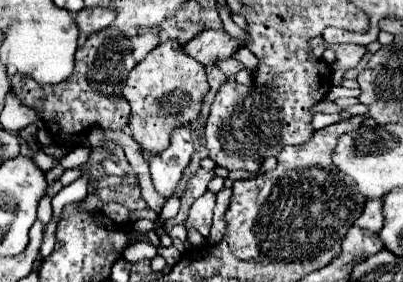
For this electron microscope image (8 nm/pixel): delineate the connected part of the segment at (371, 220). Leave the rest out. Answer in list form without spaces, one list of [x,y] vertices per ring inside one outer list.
[[[368,199],[364,205],[362,215],[354,221],[356,227],[368,229],[370,233],[380,233],[382,225],[384,225],[384,217],[382,217],[382,199]]]

